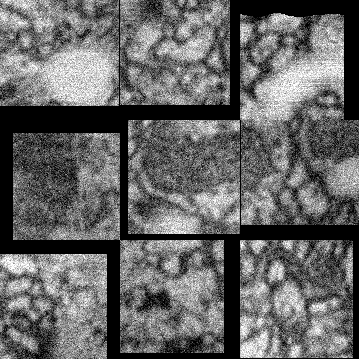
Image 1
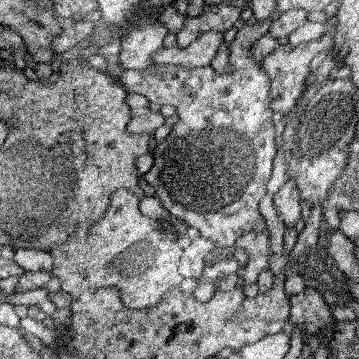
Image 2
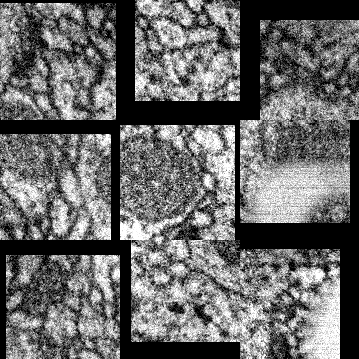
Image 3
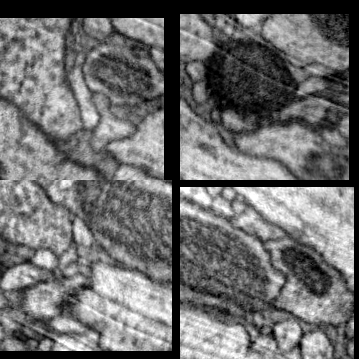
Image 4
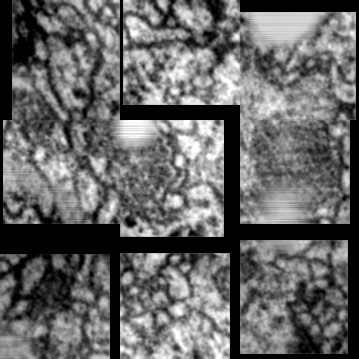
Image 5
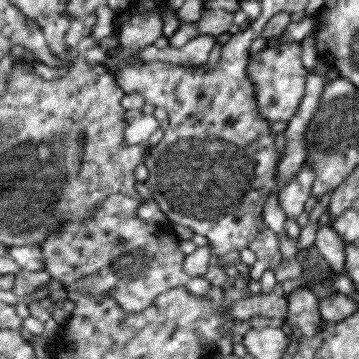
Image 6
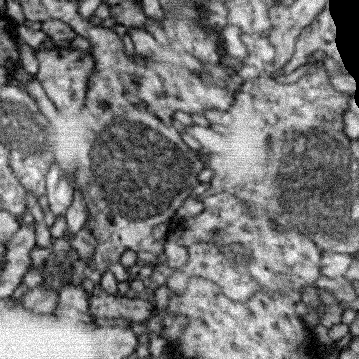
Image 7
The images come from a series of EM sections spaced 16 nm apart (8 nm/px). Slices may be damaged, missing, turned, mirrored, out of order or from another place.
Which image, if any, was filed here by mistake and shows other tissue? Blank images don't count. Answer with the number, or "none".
4

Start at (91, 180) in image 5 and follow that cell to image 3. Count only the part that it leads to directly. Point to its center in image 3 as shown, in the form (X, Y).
(62, 217)

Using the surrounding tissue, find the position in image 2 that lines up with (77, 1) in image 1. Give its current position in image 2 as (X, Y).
(50, 1)

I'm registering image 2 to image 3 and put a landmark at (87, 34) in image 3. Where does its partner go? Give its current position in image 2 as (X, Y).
(272, 24)

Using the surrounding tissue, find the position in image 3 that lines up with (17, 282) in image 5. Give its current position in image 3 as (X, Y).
(15, 272)

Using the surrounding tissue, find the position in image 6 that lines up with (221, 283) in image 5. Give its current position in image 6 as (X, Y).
(147, 261)

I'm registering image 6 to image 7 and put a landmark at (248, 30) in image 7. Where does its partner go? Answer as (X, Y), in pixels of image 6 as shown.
(88, 11)

